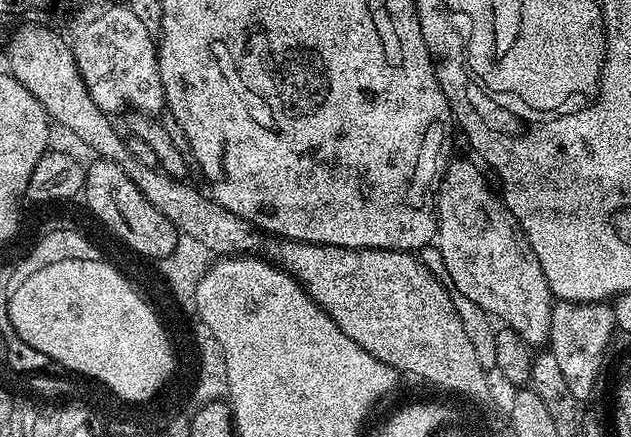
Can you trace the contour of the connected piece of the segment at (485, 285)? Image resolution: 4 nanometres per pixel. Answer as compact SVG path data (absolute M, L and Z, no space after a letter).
M456 159L449 167L447 164L443 168L442 178L438 183L440 195L435 196L436 237L434 240L435 246L440 246L440 259L444 262L445 271L443 274L446 279L448 274L447 282L455 291L462 293L462 297L470 297L474 305L485 307L493 320L499 321L503 326L511 327L529 345L547 344L554 296L546 281L546 273L542 273L542 265L538 257L534 257L534 249L530 249L530 241L524 235L518 221L510 213L510 209L494 187L492 192L492 187L488 184L489 176L485 175L468 159Z

